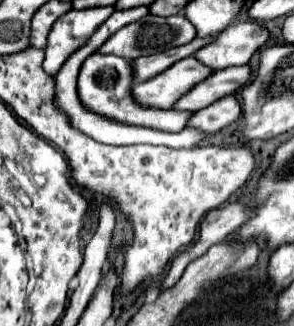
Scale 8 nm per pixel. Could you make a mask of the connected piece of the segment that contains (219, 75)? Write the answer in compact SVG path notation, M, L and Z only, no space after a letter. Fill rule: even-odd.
M231 66L231 68L215 70L209 78L195 84L187 94L183 94L183 98L179 98L179 102L175 102L173 110L197 112L223 96L235 94L241 86L247 84L249 74L251 74L249 66L235 66L235 68Z

